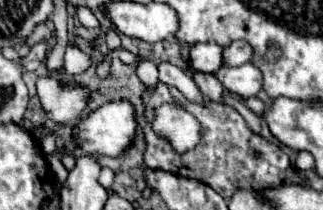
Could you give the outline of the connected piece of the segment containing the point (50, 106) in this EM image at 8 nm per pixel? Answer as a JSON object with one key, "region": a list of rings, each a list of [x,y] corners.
{"region":[[[40,77],[36,87],[44,111],[60,125],[74,125],[78,115],[84,113],[84,107],[88,105],[86,87],[58,83],[54,77]]]}

